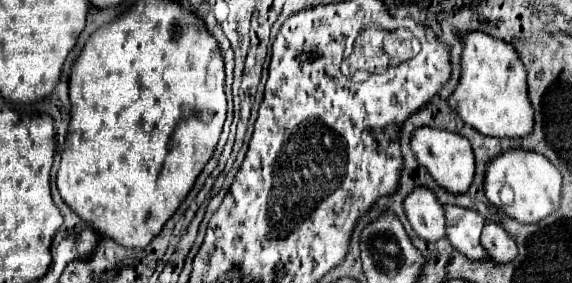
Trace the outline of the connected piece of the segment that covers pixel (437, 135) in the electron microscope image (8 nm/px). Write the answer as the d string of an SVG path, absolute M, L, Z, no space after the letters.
M418 128L412 138L412 150L418 158L418 162L432 174L432 178L442 186L444 190L452 194L464 194L468 192L474 172L476 172L476 160L472 152L472 144L468 138L448 132L448 130L434 130L434 128Z

